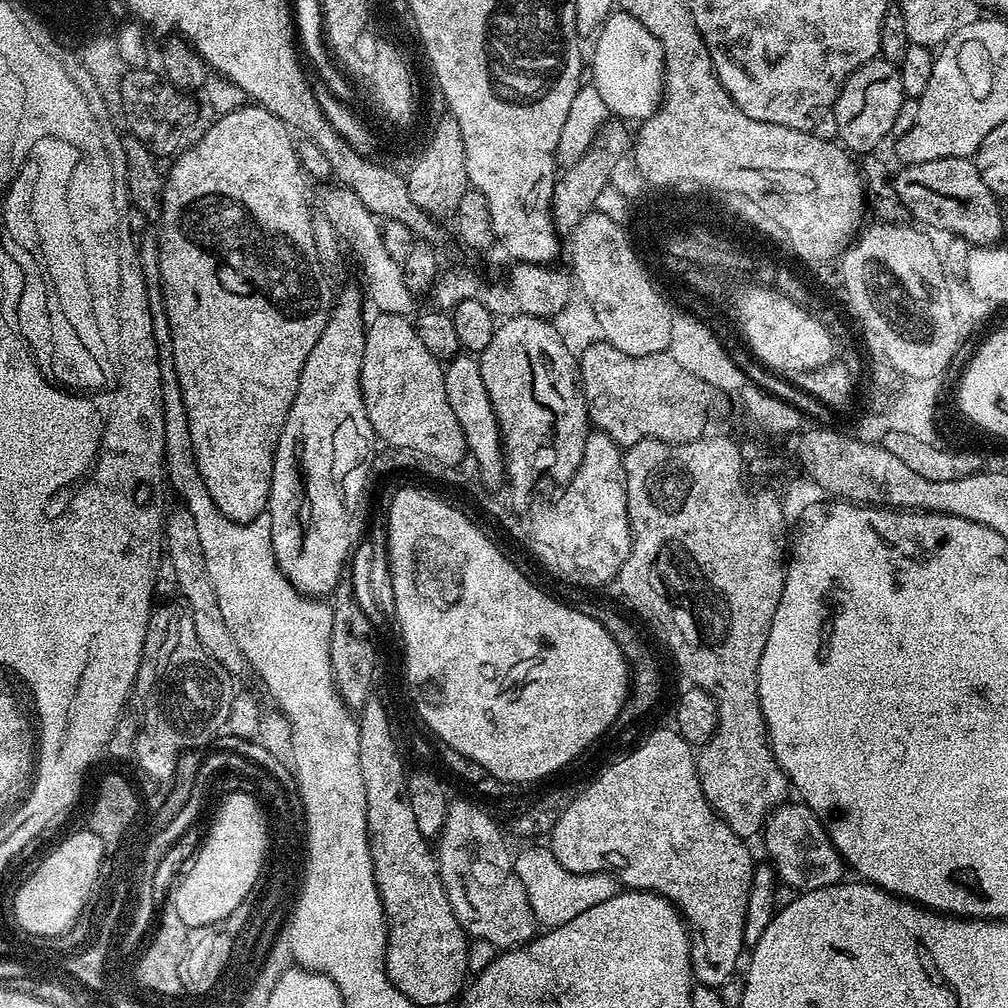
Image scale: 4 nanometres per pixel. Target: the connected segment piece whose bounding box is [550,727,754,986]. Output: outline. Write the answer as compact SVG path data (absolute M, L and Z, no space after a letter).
M671 727L660 728L657 732L652 732L633 752L625 754L621 760L616 760L597 780L592 780L579 793L573 795L572 800L566 807L565 812L557 820L550 835L550 847L554 858L566 866L574 874L594 874L595 872L606 872L616 877L617 881L625 889L639 890L642 892L656 892L662 898L666 898L678 909L684 918L684 923L690 933L692 942L692 974L701 985L719 986L730 978L732 972L737 971L736 963L740 960L740 951L745 951L743 942L743 922L746 921L746 902L750 895L751 878L754 867L752 852L747 848L745 837L734 834L730 826L720 817L710 806L706 794L702 794L700 779L696 773L696 756L694 755L693 745L687 744L680 737L679 732Z

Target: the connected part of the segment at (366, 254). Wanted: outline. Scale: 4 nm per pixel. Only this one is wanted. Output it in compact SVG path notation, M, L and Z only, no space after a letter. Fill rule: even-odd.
M332 182L329 188L320 188L314 192L314 204L319 215L328 219L330 226L334 226L336 233L347 244L347 247L348 244L352 247L356 254L364 270L365 285L363 284L363 287L366 289L367 299L368 296L372 299L373 309L376 312L411 317L412 307L415 306L418 296L410 290L410 286L406 286L403 267L393 262L390 253L386 251L384 230L378 217L362 204L358 194L354 194L336 182ZM366 287L368 287L368 292Z

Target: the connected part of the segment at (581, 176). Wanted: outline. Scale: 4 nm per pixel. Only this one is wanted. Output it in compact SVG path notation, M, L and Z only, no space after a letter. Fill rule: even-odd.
M609 119L607 124L600 127L600 132L586 150L586 154L582 154L582 158L572 161L557 175L552 195L552 221L561 237L571 237L574 226L578 226L578 222L582 222L582 218L587 212L595 209L598 194L602 194L600 176L607 173L609 168L613 168L613 163L617 161L617 157L621 153L629 154L630 132L628 136L628 128L629 125L619 119Z

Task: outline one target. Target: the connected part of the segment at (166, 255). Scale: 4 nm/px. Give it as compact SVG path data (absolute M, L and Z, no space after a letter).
M255 102L245 103L243 108L217 115L212 132L201 141L200 148L193 149L193 152L176 164L171 183L168 183L167 197L161 202L158 221L161 288L173 342L174 370L178 370L178 386L182 386L182 402L186 406L192 453L196 459L196 468L206 481L206 490L210 498L214 498L214 506L218 506L218 510L222 510L222 514L226 514L226 518L236 524L248 524L254 518L265 515L268 495L272 489L276 447L290 414L290 406L294 406L294 398L298 394L302 366L306 366L306 358L310 358L314 342L322 338L322 330L326 330L326 322L334 303L334 291L332 292L324 277L325 265L316 257L312 225L314 208L310 203L310 192L304 189L306 173L300 167L298 144L292 139L294 136L288 125Z

